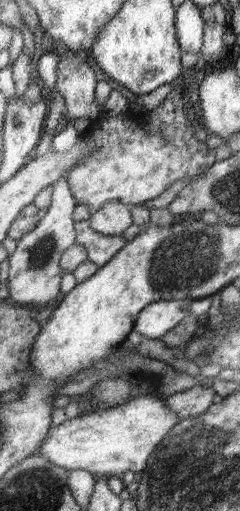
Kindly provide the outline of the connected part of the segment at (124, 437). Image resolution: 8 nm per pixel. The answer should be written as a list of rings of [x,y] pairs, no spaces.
[[[157,394],[139,396],[117,406],[90,410],[88,415],[79,415],[67,419],[62,424],[49,431],[49,437],[42,442],[40,453],[53,464],[66,470],[84,470],[94,475],[104,477],[121,477],[128,471],[139,472],[148,465],[149,455],[157,449],[161,441],[168,437],[168,433],[180,421],[175,411],[165,403],[163,397]]]

